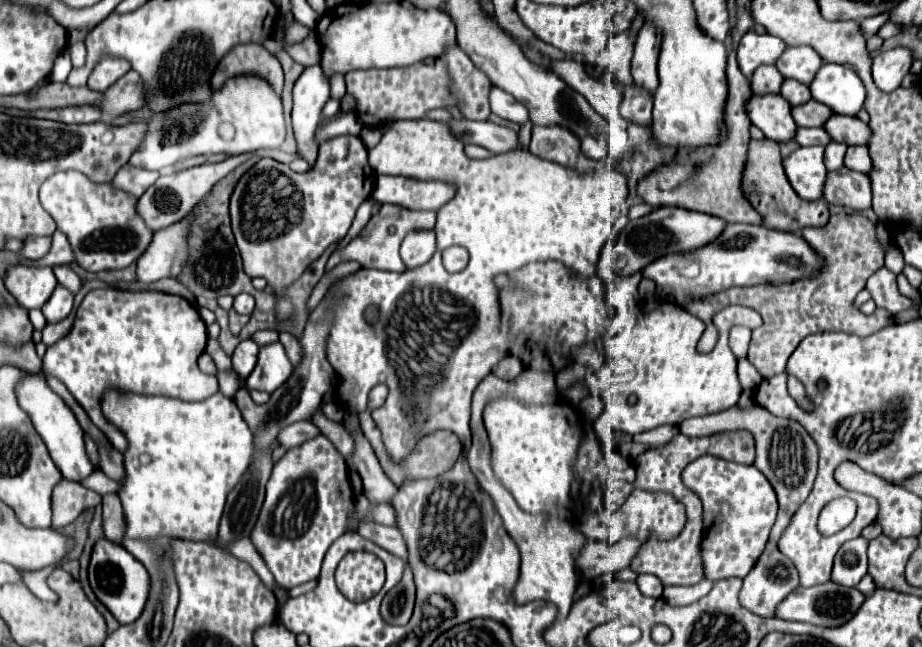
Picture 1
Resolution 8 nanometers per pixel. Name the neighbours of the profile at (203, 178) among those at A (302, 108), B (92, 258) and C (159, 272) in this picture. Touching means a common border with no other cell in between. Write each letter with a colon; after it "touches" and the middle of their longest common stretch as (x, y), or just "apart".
A: apart
B: touches (141, 217)
C: touches (170, 225)

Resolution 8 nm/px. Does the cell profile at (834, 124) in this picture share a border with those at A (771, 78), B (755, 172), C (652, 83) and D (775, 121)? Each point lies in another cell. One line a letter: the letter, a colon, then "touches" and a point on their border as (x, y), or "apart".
A: apart
B: apart
C: apart
D: apart

